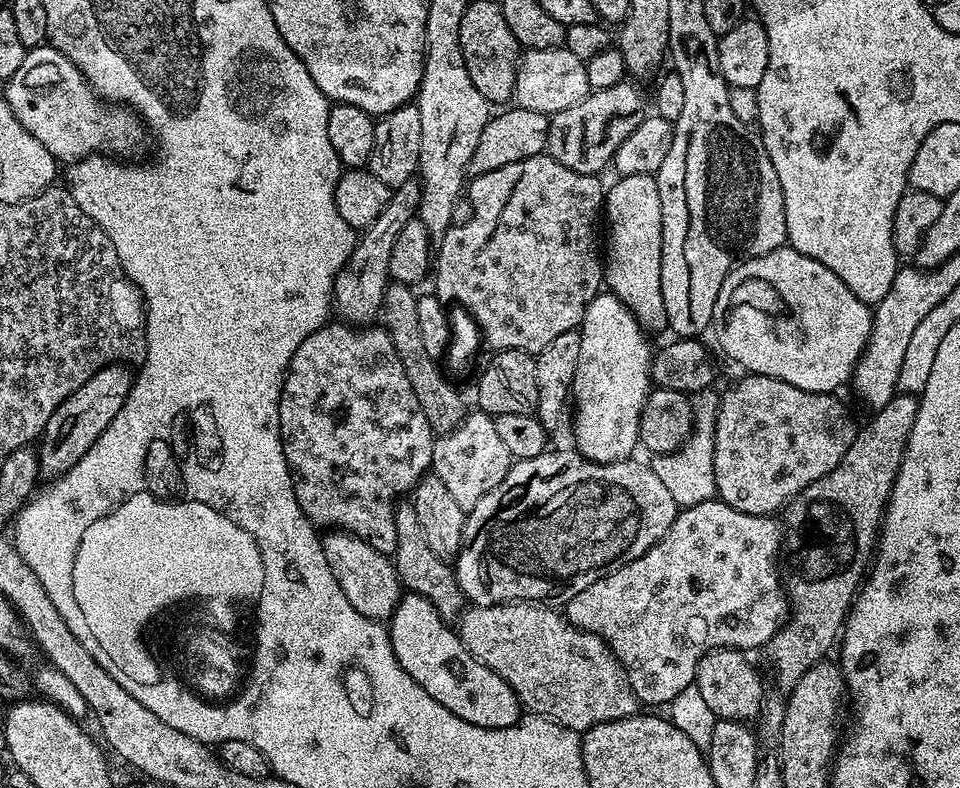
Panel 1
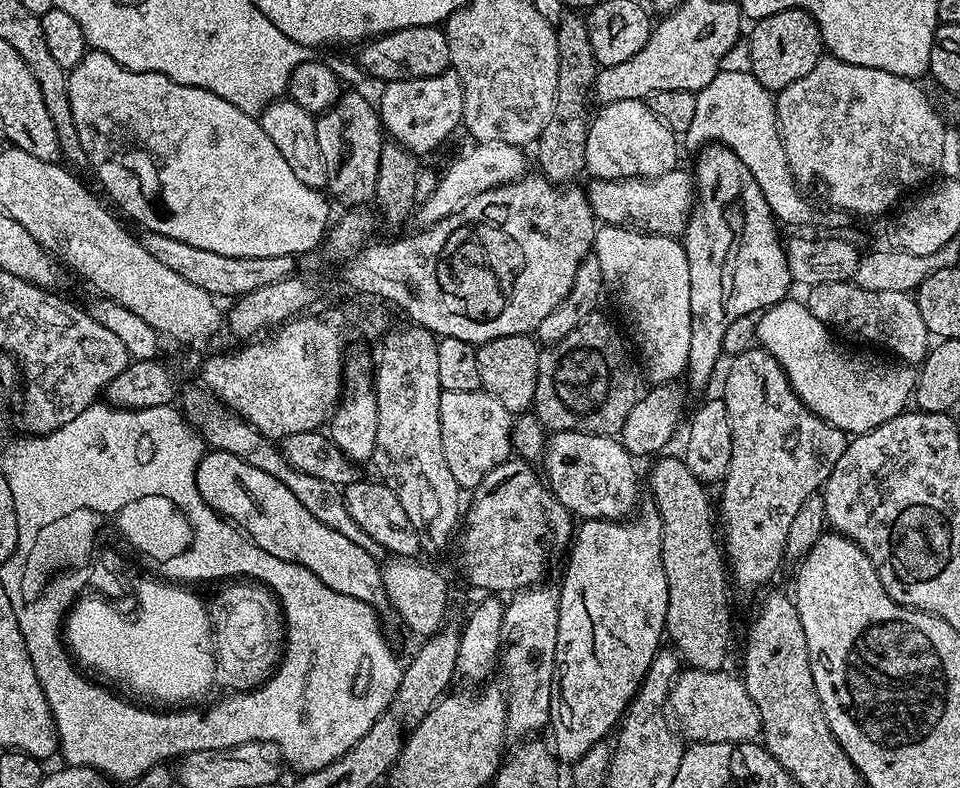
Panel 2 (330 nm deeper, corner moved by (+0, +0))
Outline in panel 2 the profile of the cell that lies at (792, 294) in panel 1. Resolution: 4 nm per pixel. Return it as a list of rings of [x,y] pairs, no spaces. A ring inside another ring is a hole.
[[[785,298],[767,309],[759,317],[756,335],[759,347],[782,366],[790,386],[806,407],[846,434],[874,430],[909,407],[918,375],[913,365],[891,359],[871,360],[860,352],[843,348],[828,325],[810,314],[807,303],[799,304],[792,299]]]

